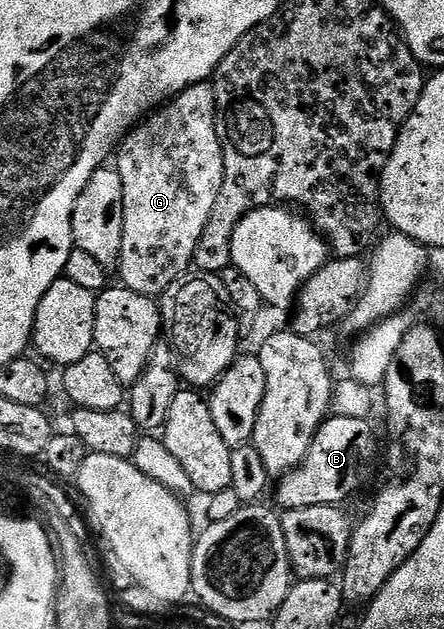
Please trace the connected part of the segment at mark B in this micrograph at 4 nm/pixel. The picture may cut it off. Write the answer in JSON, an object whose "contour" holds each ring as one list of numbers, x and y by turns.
{"contour":[[344,416,326,418,315,432,315,440,304,460,291,472,280,475,276,505,286,511,345,504,361,482,361,466,367,465,377,450,369,424,366,419]]}

